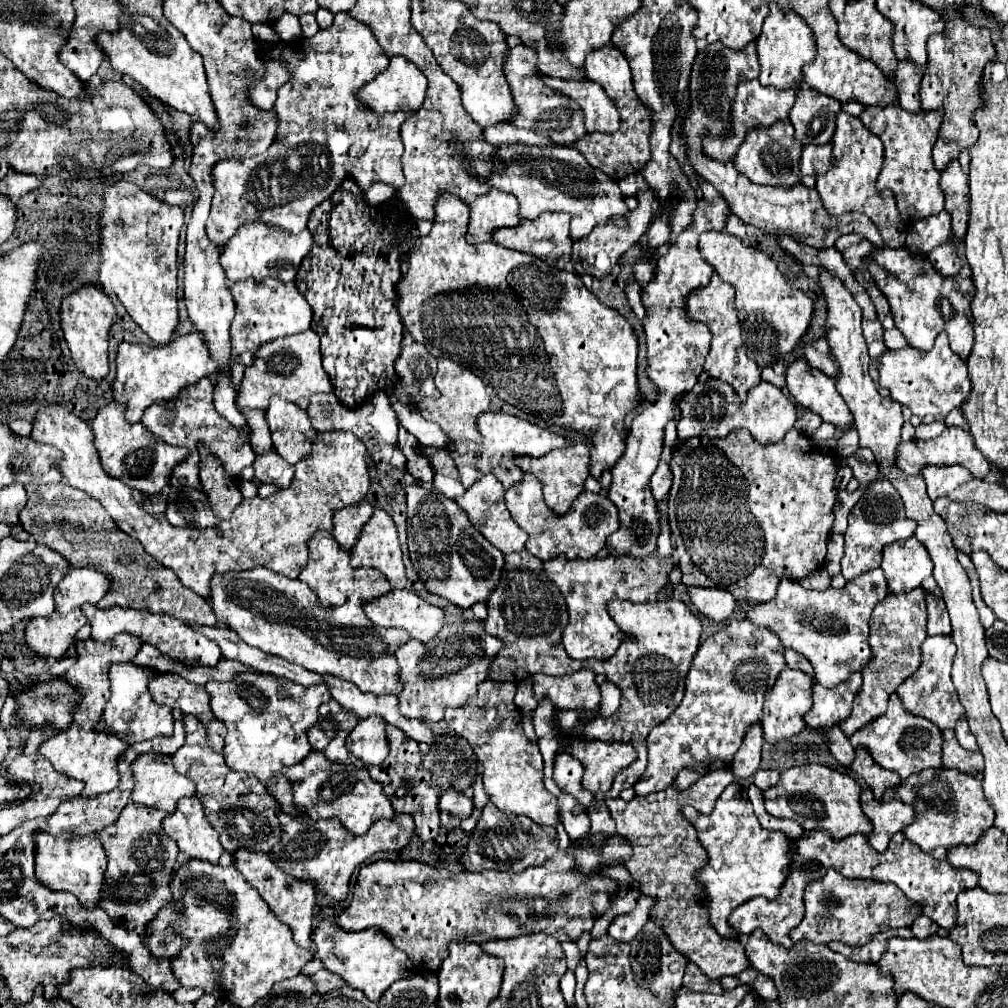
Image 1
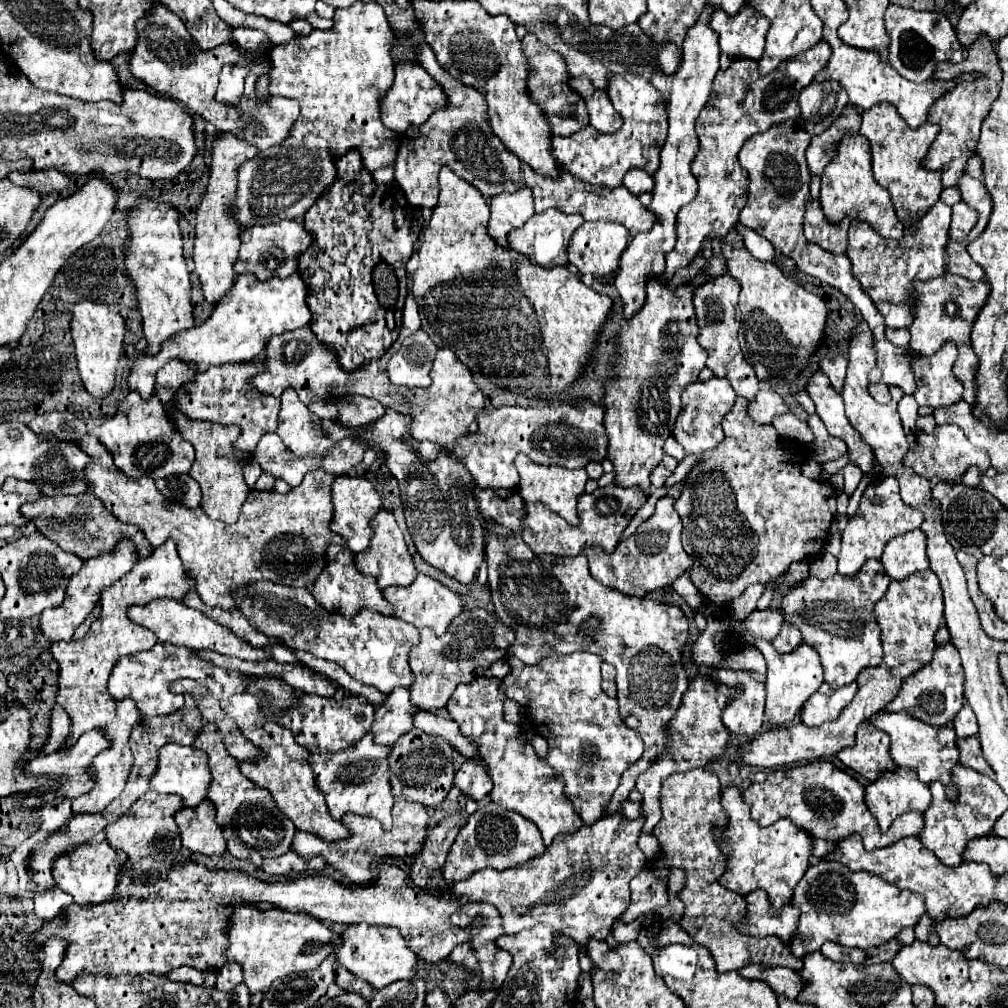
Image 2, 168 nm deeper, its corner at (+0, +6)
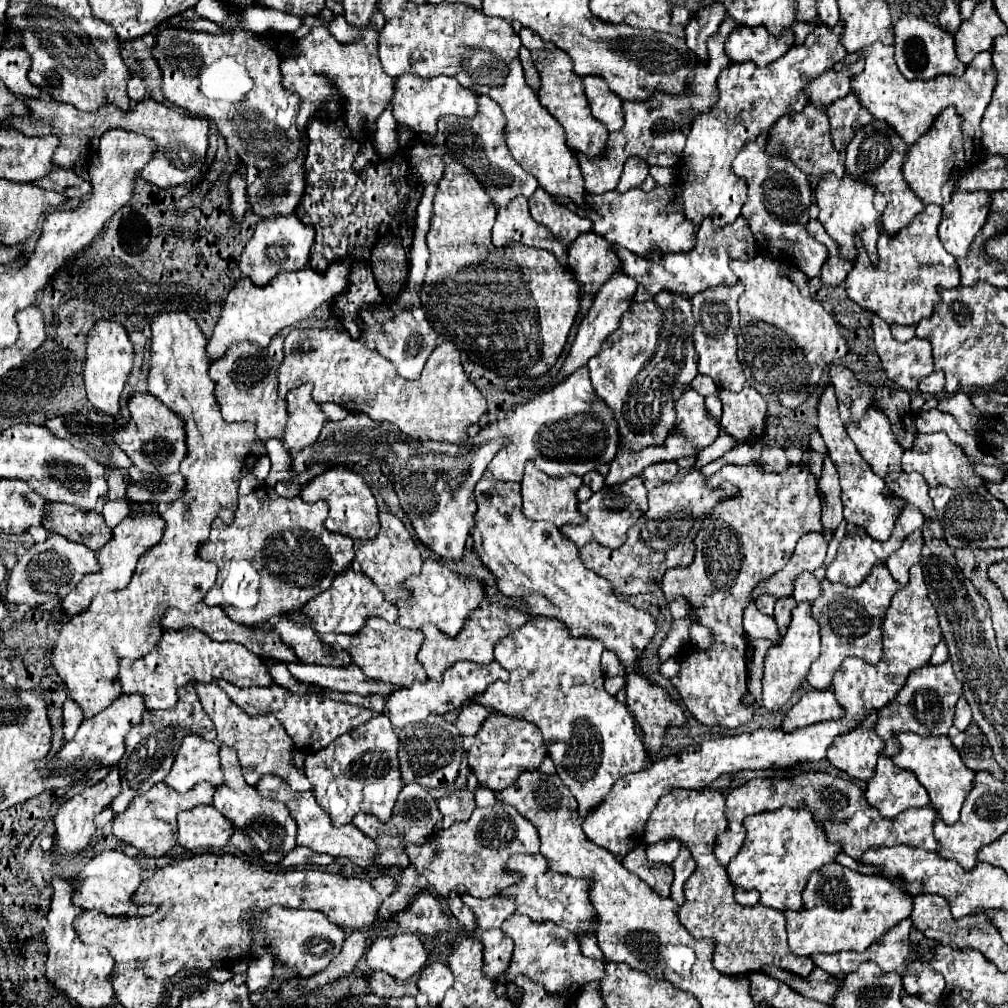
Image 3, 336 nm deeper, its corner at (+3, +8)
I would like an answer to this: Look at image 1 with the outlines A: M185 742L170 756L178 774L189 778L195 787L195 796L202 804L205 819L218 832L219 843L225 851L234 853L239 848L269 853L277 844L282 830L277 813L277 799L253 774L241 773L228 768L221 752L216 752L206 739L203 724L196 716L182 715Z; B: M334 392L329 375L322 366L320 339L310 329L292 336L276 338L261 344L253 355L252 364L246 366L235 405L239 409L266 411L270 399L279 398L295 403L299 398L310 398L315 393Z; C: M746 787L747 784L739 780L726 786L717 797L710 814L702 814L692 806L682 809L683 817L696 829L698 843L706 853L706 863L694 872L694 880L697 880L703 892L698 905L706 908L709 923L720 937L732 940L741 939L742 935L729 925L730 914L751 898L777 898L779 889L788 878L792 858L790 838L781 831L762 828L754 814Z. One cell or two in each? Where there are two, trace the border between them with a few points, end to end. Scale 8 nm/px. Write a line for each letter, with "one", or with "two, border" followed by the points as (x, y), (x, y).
A: one
B: one
C: one

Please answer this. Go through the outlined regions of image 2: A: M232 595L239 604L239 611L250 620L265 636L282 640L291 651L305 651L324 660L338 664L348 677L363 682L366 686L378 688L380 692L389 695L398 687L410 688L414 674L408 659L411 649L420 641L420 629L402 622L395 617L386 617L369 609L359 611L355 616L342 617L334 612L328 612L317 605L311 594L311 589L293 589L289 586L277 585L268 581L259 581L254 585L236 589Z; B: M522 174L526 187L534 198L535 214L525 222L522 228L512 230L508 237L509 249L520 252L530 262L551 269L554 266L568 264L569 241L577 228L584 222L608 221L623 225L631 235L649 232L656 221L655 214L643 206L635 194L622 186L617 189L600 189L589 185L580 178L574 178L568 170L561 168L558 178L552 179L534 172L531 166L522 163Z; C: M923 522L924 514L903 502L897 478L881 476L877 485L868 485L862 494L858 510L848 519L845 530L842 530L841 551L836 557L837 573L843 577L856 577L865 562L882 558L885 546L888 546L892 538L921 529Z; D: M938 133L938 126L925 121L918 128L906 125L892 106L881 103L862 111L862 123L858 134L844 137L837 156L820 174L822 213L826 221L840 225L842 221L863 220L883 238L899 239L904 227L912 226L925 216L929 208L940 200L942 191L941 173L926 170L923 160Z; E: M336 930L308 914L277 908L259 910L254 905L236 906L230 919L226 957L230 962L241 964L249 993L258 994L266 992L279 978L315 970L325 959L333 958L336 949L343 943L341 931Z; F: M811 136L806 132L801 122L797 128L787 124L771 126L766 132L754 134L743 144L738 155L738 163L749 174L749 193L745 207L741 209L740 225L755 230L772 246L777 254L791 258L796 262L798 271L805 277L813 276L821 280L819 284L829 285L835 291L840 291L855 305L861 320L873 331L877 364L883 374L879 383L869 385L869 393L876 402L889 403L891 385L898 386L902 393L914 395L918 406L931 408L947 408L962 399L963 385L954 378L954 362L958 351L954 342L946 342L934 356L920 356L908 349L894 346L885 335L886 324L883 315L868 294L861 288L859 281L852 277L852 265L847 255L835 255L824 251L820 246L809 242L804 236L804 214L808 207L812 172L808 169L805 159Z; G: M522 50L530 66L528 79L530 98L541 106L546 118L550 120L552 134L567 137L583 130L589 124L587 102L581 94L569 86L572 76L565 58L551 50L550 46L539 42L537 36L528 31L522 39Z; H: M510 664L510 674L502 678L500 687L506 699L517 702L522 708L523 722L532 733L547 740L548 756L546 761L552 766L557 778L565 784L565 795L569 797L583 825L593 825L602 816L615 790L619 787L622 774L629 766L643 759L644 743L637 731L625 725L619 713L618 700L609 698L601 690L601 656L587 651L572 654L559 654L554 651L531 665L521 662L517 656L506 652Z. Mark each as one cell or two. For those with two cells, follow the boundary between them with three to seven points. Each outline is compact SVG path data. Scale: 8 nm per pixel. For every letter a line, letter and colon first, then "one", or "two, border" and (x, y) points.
A: one
B: two, border (536, 213), (552, 207), (568, 214), (578, 213), (586, 220)
C: one
D: two, border (858, 134), (869, 147), (869, 164), (873, 177), (888, 193), (896, 217), (904, 226)
E: one
F: two, border (918, 355), (911, 365), (916, 383), (914, 394)
G: one
H: one

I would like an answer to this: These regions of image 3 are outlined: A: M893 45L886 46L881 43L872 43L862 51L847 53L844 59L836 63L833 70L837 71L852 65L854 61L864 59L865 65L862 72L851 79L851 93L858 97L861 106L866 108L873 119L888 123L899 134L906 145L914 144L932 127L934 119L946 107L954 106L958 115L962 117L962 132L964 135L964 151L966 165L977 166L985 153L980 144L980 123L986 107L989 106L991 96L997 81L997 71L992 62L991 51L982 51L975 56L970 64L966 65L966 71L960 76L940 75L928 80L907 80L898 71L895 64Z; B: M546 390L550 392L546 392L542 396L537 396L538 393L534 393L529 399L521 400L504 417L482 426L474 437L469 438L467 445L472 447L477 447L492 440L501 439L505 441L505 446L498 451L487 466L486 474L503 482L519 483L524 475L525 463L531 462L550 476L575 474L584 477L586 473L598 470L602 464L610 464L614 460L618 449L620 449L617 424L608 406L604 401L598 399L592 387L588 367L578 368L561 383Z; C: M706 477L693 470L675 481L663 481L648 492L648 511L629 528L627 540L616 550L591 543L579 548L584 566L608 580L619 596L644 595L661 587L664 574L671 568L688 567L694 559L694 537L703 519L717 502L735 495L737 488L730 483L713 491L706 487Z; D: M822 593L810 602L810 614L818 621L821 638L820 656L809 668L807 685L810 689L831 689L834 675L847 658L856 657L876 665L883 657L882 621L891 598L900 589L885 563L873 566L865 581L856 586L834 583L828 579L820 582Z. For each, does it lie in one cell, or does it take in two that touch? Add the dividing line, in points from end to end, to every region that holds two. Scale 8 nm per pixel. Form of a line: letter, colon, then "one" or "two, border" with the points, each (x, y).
A: one
B: one
C: one
D: one

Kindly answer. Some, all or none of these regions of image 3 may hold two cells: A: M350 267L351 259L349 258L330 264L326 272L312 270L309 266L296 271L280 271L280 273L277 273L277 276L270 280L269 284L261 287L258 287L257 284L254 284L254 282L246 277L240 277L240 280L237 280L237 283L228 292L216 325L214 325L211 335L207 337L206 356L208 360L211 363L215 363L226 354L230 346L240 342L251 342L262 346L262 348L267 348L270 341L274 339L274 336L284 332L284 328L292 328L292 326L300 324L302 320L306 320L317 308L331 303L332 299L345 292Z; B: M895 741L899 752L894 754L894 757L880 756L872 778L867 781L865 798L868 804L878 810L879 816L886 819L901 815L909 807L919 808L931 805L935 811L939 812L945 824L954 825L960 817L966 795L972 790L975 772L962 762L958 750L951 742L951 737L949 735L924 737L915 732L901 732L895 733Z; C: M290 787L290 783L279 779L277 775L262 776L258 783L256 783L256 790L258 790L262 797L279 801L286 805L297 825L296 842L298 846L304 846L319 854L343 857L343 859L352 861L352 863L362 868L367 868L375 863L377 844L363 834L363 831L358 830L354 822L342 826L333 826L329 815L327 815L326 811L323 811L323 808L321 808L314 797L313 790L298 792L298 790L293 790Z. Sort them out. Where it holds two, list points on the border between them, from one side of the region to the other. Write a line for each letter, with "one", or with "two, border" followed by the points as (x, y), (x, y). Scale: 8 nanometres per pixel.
A: one
B: two, border (891, 757), (895, 765), (907, 769), (915, 776), (927, 791), (931, 804)
C: one

